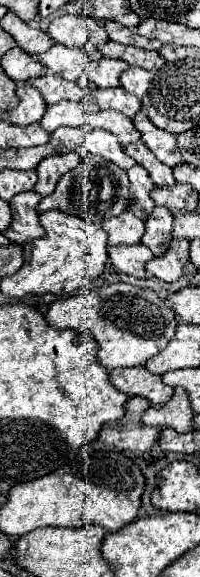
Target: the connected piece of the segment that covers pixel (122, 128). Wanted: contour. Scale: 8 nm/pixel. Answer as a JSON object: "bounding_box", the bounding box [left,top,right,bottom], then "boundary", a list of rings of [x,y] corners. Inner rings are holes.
{"bounding_box":[67,91,141,146],"boundary":[[[91,91],[81,100],[85,106],[87,106],[87,120],[85,120],[85,126],[67,126],[67,128],[85,128],[87,134],[85,138],[89,136],[91,130],[107,130],[111,134],[115,134],[123,146],[131,144],[131,142],[137,142],[141,138],[139,130],[133,126],[133,122],[121,114],[121,112],[115,112],[113,108],[107,108],[107,110],[101,110],[97,106],[97,102],[93,102],[93,92]]]}

